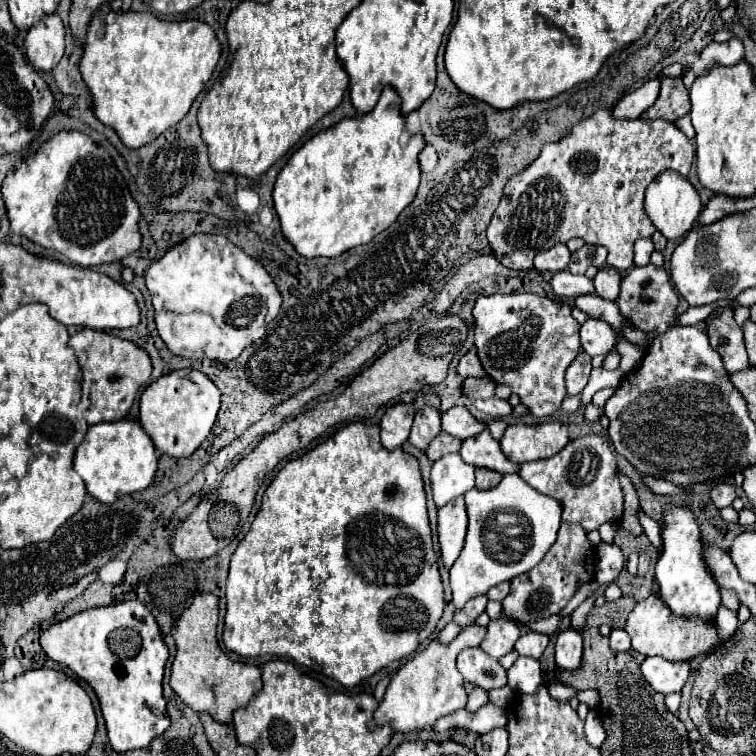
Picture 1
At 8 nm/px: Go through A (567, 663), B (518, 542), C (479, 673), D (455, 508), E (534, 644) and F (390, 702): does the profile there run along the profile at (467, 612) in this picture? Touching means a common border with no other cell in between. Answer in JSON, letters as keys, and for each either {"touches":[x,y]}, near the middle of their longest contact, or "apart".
{"A":"apart","B":{"touches":[470,601]},"C":"apart","D":"apart","E":"apart","F":{"touches":[468,626]}}

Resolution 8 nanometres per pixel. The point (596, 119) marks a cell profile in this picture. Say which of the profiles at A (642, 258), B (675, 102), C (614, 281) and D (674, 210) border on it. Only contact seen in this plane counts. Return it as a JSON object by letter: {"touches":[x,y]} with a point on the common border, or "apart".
{"A":{"touches":[633,248]},"B":{"touches":[656,119]},"C":{"touches":[612,266]},"D":{"touches":[646,189]}}

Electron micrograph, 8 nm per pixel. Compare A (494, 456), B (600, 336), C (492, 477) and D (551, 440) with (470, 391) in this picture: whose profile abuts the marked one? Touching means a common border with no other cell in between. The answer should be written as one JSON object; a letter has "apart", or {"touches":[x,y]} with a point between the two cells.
{"A":"apart","B":"apart","C":"apart","D":"apart"}

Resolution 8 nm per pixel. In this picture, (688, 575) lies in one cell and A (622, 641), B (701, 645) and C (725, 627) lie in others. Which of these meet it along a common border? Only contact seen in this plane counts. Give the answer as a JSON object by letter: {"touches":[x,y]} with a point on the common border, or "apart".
{"A":"apart","B":{"touches":[678,617]},"C":{"touches":[717,612]}}

